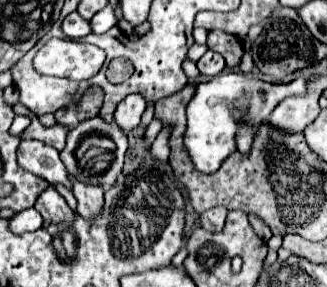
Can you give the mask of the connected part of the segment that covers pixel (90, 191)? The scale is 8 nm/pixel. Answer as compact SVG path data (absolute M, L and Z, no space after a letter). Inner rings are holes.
M69 175L69 179L71 179L71 185L73 185L73 195L77 199L77 213L85 219L93 219L93 215L97 215L97 211L101 211L103 187L81 183L71 175Z

